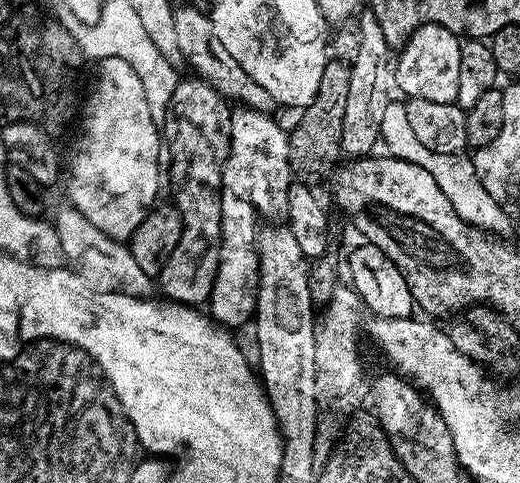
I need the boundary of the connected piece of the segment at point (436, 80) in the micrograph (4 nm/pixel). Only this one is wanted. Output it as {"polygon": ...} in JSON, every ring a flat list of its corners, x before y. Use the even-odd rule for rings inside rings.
{"polygon":[[424,24,409,36,408,40,400,49,399,60,395,62,394,67,394,83,397,90,401,90,404,97,429,100,431,102,456,103,459,90,459,65,461,40,460,37,454,35,453,32,447,30,446,27,438,24]]}

